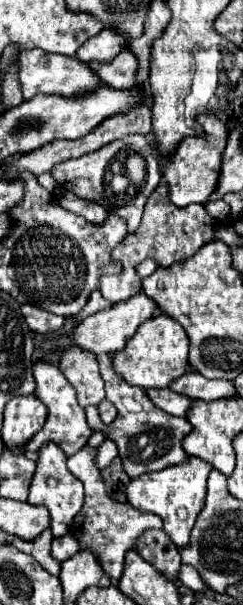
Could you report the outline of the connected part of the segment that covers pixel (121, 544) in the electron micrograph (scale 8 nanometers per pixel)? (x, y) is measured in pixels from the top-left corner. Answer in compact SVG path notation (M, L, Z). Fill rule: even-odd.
M85 445L85 449L71 455L67 459L67 467L85 485L85 503L83 503L83 509L79 511L79 517L73 519L71 533L79 541L81 549L91 549L93 553L97 553L103 571L109 573L113 581L117 581L123 573L127 551L137 547L137 537L141 537L145 529L161 529L163 521L155 517L153 513L137 511L129 503L119 503L109 495L105 481L101 477L101 471L97 469L97 449L95 447Z

